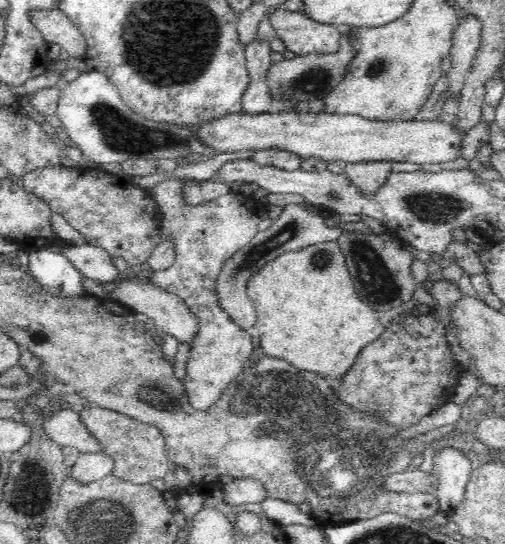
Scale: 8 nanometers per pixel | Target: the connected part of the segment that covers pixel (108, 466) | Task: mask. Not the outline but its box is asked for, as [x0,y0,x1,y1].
[69,452,114,484]

